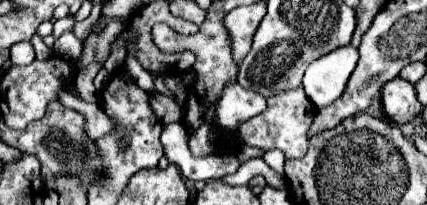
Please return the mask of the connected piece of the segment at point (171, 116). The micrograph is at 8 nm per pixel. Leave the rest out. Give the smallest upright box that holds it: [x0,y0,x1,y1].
[150,94,184,124]

